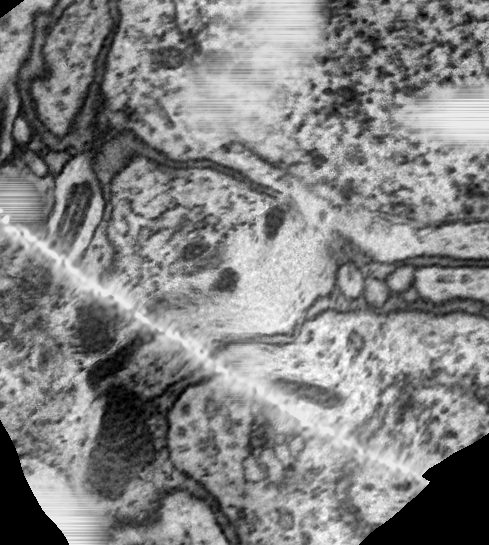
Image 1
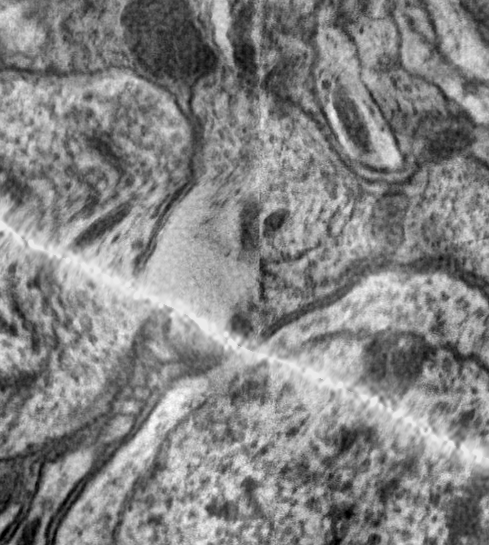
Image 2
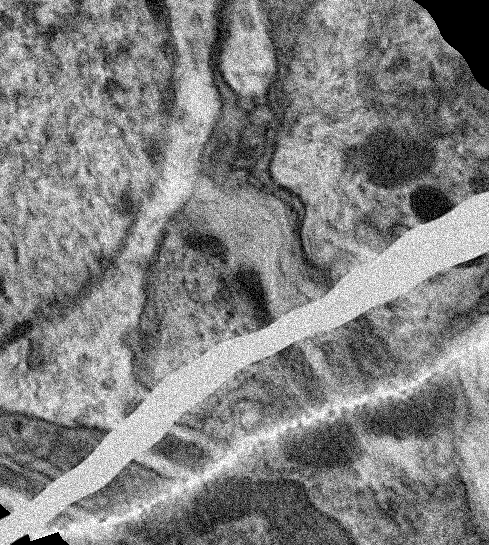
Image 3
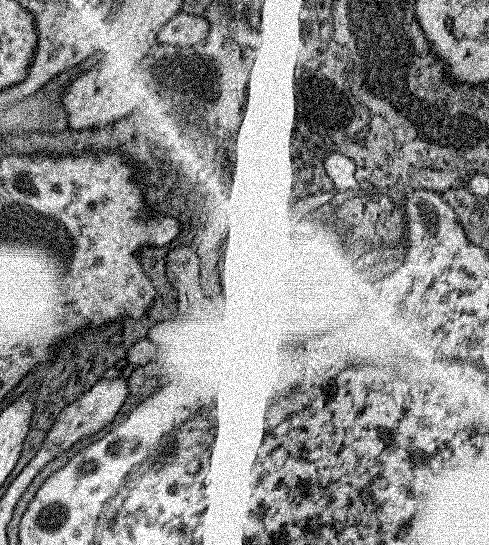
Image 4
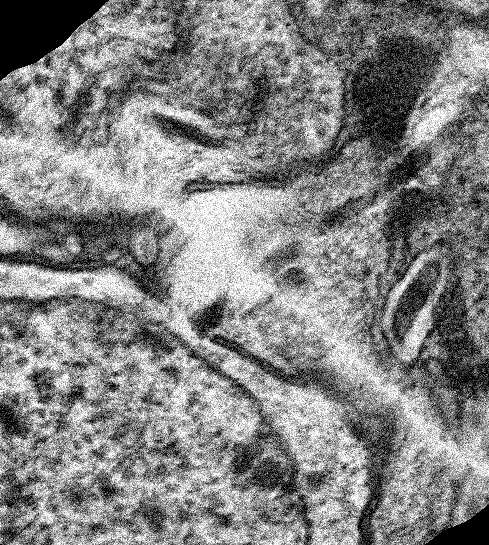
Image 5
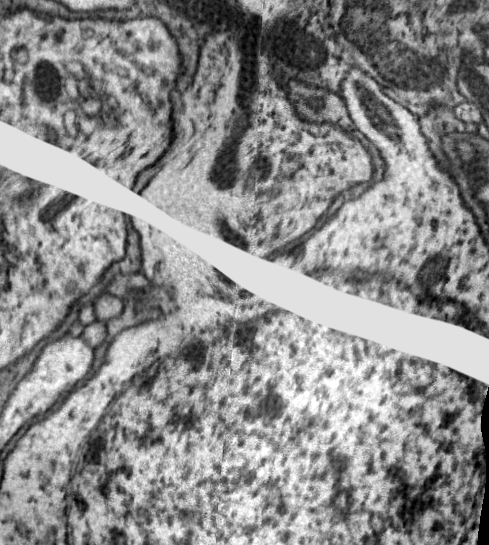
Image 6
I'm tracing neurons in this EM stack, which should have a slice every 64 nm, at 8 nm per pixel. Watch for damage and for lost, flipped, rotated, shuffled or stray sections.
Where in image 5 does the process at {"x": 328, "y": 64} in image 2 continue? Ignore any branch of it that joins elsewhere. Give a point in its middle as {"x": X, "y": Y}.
{"x": 409, "y": 305}

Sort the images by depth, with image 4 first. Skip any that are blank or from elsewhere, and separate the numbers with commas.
4, 3, 6, 1, 5, 2

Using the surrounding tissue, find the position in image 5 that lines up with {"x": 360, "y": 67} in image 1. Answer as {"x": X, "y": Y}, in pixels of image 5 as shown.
{"x": 123, "y": 461}

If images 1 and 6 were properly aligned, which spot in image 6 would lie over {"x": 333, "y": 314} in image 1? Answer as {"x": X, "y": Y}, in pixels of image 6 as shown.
{"x": 113, "y": 259}

